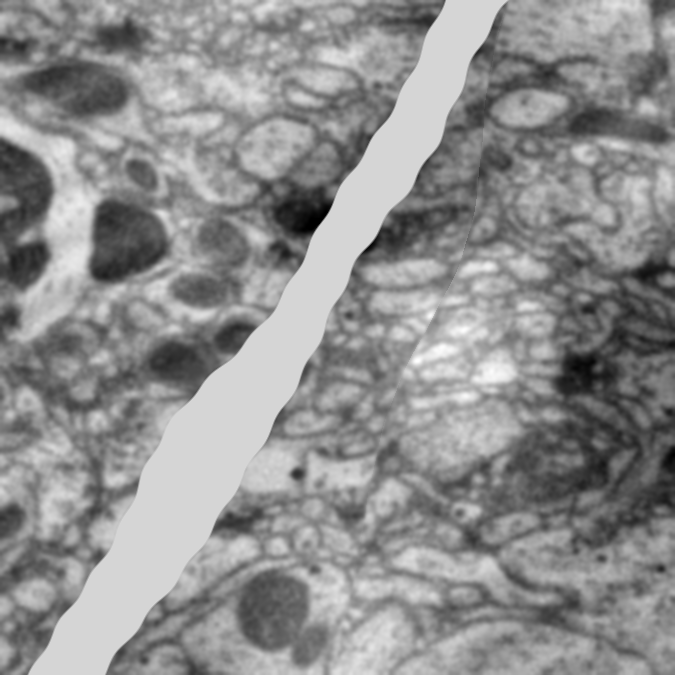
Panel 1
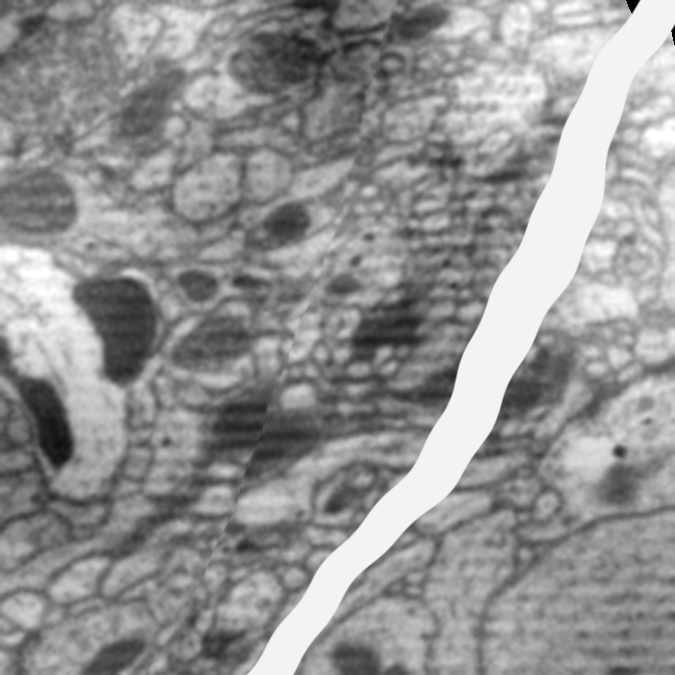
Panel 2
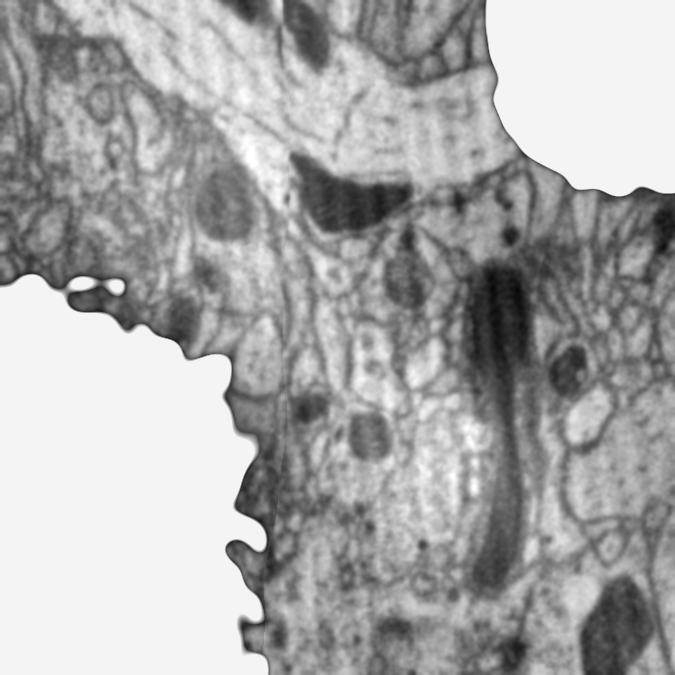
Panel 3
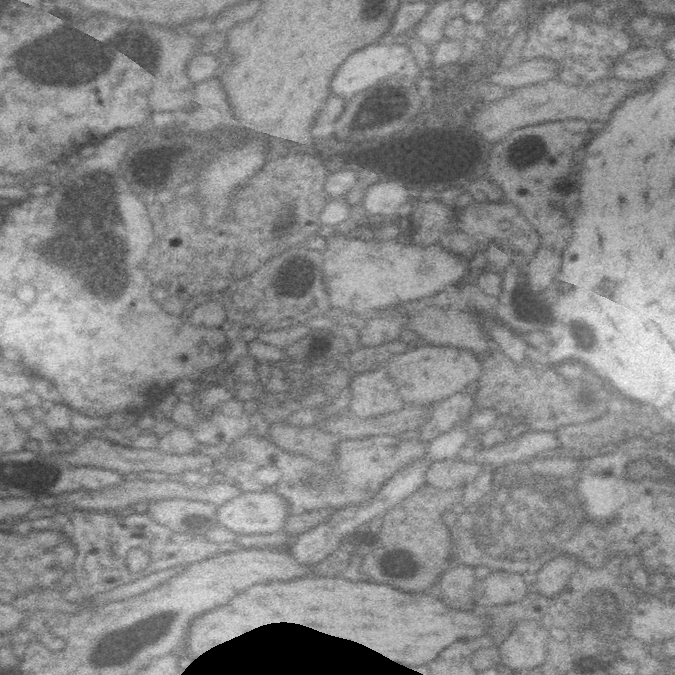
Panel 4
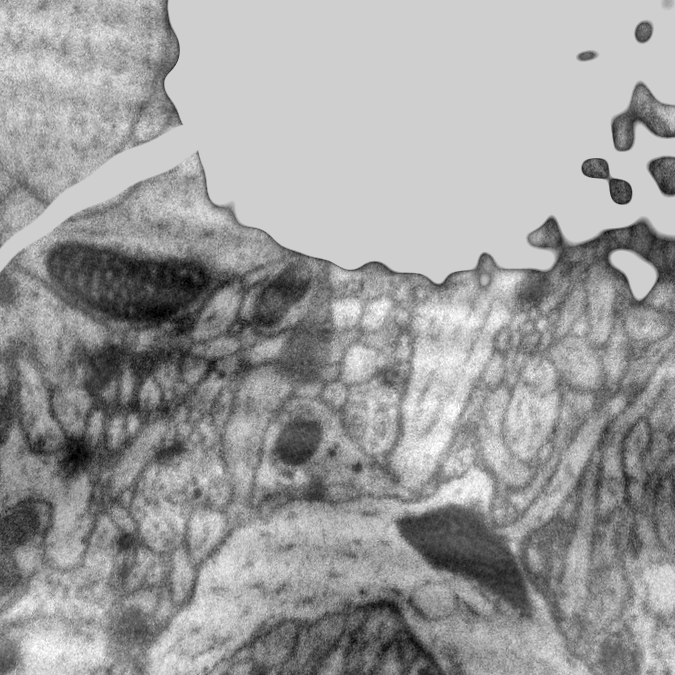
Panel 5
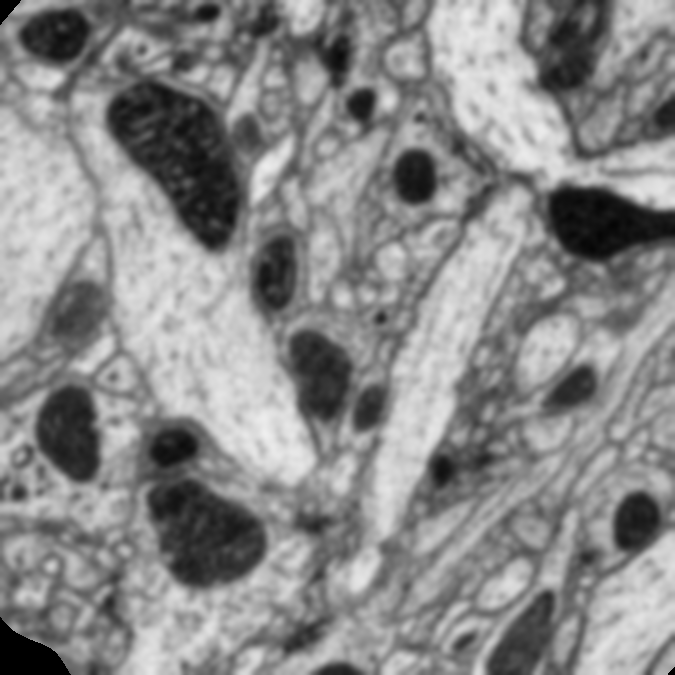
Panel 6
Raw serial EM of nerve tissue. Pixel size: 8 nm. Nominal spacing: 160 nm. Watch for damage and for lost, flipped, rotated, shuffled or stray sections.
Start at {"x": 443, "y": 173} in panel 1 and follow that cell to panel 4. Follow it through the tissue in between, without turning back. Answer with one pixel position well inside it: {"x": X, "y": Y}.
{"x": 320, "y": 448}

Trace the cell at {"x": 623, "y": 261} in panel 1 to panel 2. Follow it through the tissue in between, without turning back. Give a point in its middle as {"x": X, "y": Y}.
{"x": 484, "y": 98}

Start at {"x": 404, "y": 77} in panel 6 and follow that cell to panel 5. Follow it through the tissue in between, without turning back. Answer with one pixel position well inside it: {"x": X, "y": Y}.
{"x": 206, "y": 528}

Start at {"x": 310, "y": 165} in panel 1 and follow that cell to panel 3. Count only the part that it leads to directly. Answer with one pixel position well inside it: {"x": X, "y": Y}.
{"x": 253, "y": 421}

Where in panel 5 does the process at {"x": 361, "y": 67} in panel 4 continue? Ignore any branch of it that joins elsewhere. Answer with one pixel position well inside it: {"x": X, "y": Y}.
{"x": 216, "y": 319}

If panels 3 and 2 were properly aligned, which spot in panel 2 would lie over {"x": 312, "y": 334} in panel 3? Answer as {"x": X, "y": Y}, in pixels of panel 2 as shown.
{"x": 234, "y": 233}

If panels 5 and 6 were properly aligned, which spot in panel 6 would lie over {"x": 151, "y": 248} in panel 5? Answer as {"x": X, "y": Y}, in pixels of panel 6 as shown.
{"x": 162, "y": 183}

